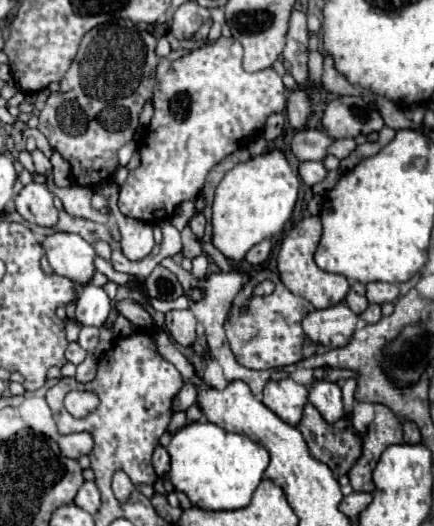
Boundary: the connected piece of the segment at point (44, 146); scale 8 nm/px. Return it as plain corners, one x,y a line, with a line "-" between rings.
27,129
24,132
24,135
32,135
32,137
36,138
37,148
41,150
47,157
50,157
53,149
51,148
47,138
39,132
38,129

